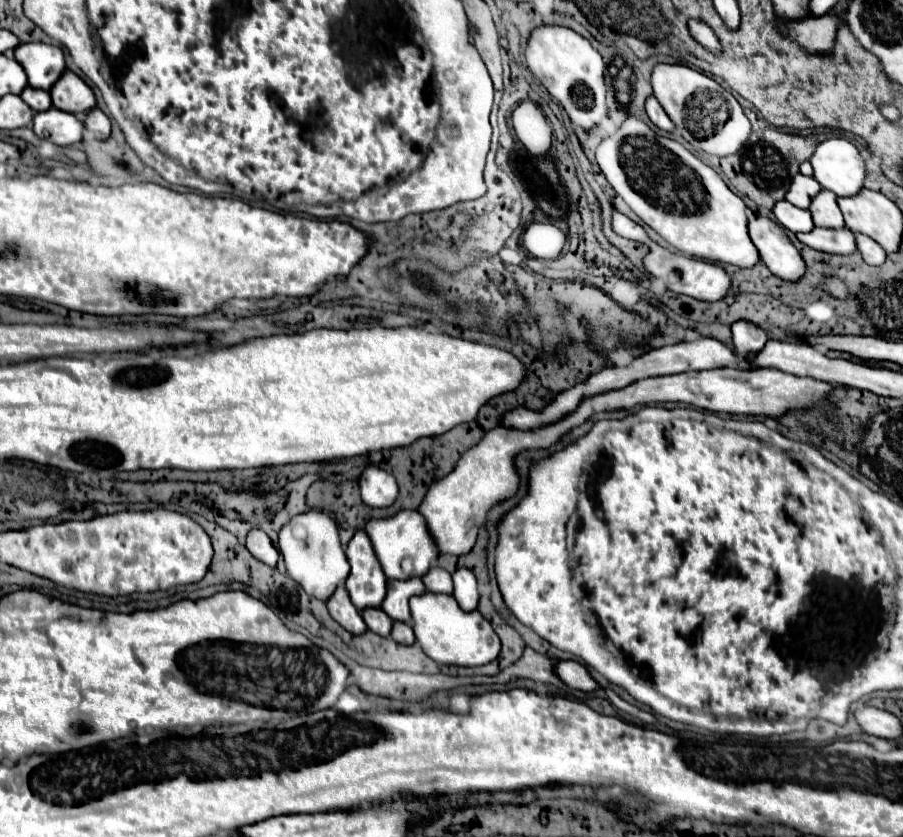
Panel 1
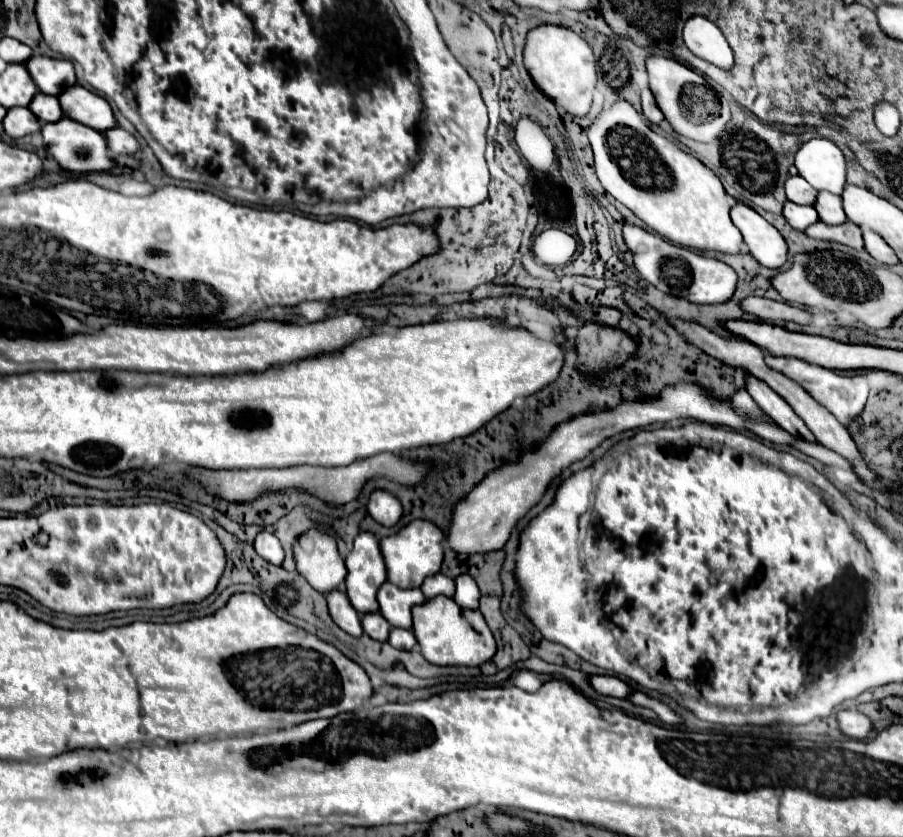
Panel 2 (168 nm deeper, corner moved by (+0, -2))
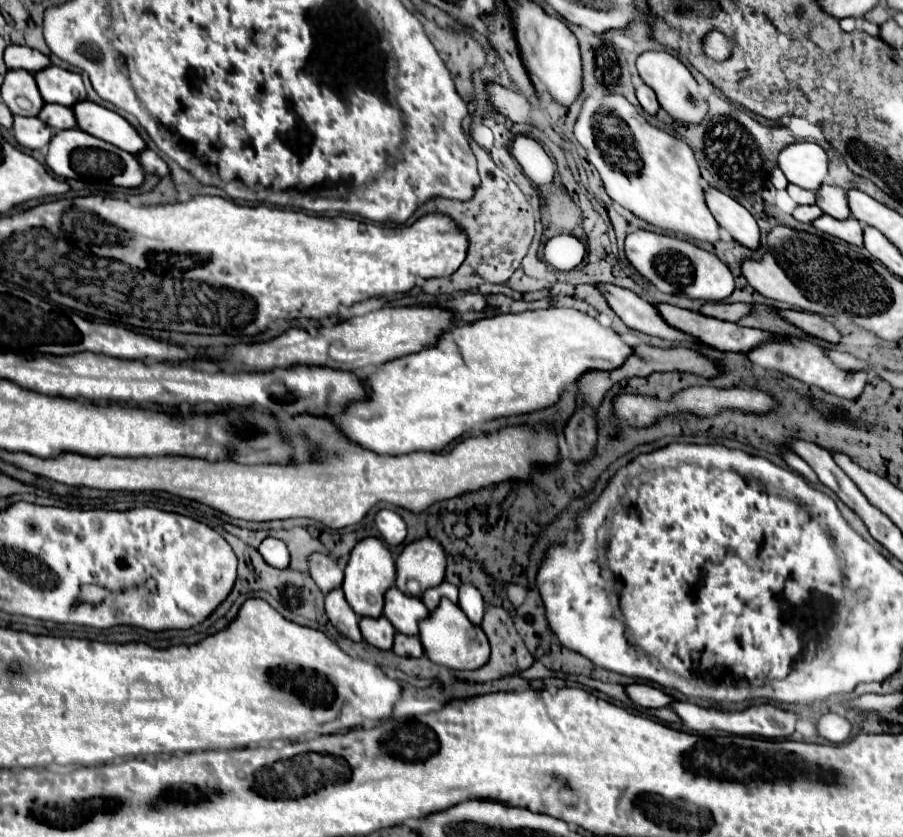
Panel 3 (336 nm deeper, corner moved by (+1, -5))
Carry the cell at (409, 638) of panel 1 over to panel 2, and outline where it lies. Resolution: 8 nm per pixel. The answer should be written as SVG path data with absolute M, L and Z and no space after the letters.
M393 628L389 634L389 644L397 650L413 650L417 640L413 636L411 630L403 630L403 628Z

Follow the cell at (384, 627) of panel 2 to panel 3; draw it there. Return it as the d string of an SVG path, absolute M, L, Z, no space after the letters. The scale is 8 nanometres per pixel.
M384 615L376 617L376 619L362 617L360 631L362 631L364 641L368 641L370 645L374 645L378 649L390 649L392 641L394 641L394 633L396 633L392 623Z

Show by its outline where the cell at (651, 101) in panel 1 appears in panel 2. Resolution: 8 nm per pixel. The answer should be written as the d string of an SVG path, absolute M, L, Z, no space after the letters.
M645 88L645 90L641 92L641 104L643 104L643 114L645 114L645 118L647 118L651 124L659 124L659 122L663 120L663 112L659 110L659 106L657 106L657 102L655 102L655 98L653 98L653 94L651 94L649 88Z

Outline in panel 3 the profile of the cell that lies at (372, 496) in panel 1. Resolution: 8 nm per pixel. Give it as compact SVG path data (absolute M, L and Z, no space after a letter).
M380 509L376 513L376 527L380 531L380 535L390 543L390 545L398 545L404 541L406 537L406 523L402 521L402 517L396 511L390 509Z

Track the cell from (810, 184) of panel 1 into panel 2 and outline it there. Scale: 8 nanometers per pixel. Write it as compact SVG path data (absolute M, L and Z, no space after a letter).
M791 176L785 182L785 192L787 192L787 198L797 204L815 204L815 198L817 198L817 190L809 186L805 180L801 180L801 176Z

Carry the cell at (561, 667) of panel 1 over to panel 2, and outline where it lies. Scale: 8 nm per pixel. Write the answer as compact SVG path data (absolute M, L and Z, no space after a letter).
M591 676L591 684L597 692L615 698L629 698L633 694L633 688L615 676Z

